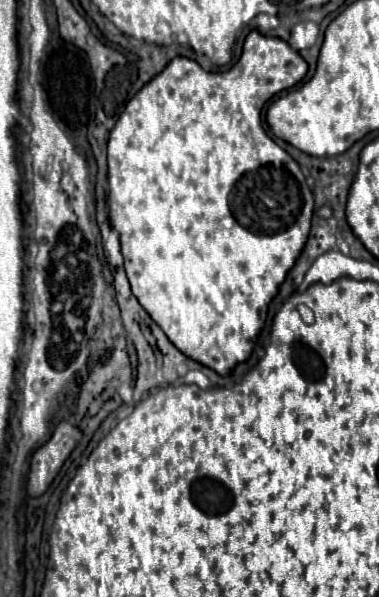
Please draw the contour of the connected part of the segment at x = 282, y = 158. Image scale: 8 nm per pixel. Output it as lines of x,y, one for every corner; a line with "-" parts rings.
252,30
244,40
240,60
228,72
216,74
206,72
198,66
198,62
190,58
182,56
174,58
160,74
156,74
148,84
144,84
144,88
126,104
108,138
108,186
110,186
108,218
110,226
120,234
124,268
132,286
132,294
138,298
142,308
152,316
152,320
164,330
170,342
178,350
182,350
182,354
190,356
196,362
202,362
204,366
216,370
218,374
228,374
238,362
244,362
250,356
256,336
264,326
268,302
274,298
278,286
284,282
288,270
294,266
310,232
310,218
314,208
312,190
308,188
306,178
300,166
294,162
294,158
290,158
280,146
276,146
274,140
266,136
260,122
260,112
266,100
270,100
284,88
292,88
294,84
298,84
306,72
308,64
304,62
304,58
296,50
292,50
282,38
262,36
260,32

